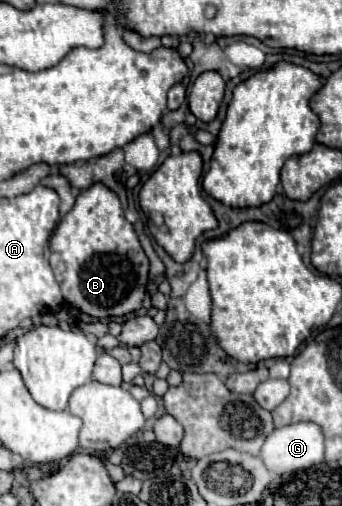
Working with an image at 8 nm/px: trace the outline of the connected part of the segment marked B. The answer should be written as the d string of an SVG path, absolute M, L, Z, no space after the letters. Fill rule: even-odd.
M101 183L81 191L73 209L59 221L51 237L51 267L55 279L61 285L63 299L91 317L113 319L141 309L147 287L147 275L149 275L149 259L143 247L139 245L133 225L127 223L123 217L123 207L119 203L119 197Z

